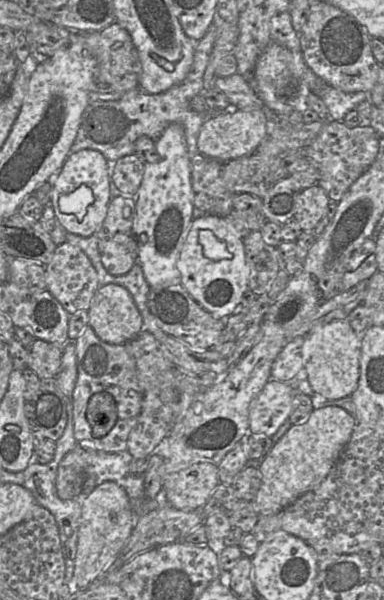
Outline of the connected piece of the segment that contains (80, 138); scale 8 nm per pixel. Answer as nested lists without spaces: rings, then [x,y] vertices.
[[[209,28],[205,36],[197,40],[192,67],[186,78],[170,89],[149,94],[141,88],[129,91],[116,101],[91,101],[86,107],[78,133],[71,145],[70,153],[82,149],[99,151],[109,163],[115,163],[121,157],[134,153],[134,144],[138,137],[148,136],[157,139],[165,128],[172,123],[183,126],[190,158],[199,153],[197,139],[205,120],[212,115],[200,114],[191,109],[191,100],[204,88],[204,74],[215,42],[215,29]]]

